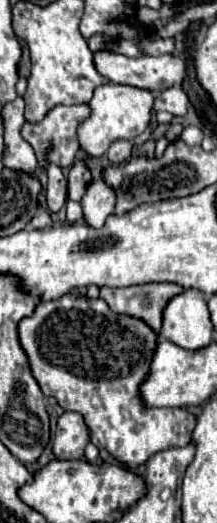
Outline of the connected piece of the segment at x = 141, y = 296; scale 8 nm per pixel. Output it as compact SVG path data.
M146 283L126 289L100 287L100 299L104 299L112 311L138 317L158 333L162 325L162 309L180 291L182 287L174 283Z

